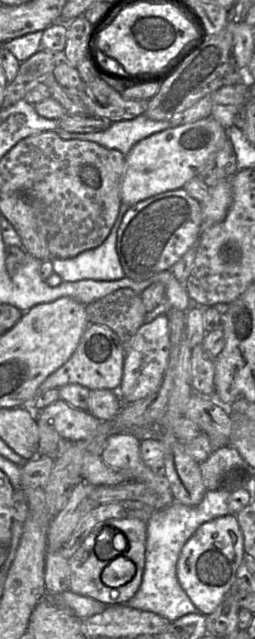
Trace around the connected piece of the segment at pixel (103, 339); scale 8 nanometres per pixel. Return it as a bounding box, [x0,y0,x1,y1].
[38,324,124,392]

